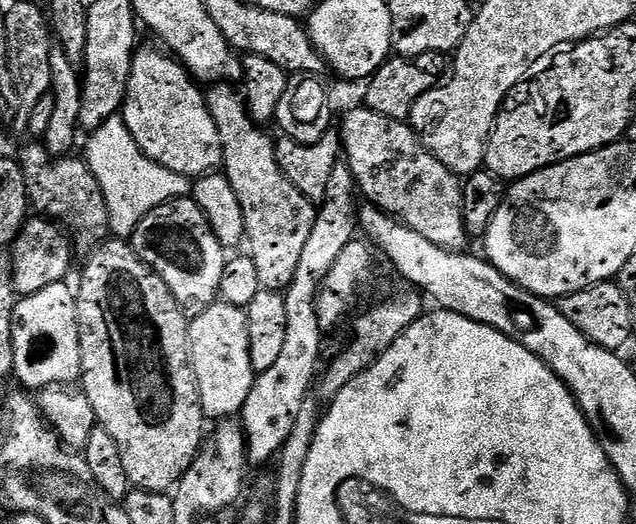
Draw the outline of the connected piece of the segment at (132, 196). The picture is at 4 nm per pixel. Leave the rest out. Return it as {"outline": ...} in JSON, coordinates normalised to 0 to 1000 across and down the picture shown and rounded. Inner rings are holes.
{"outline":[[[189,223],[171,227],[164,239],[151,244],[140,260],[135,273],[132,302],[137,315],[145,323],[157,361],[164,368],[164,384],[170,391],[170,414],[173,416],[173,448],[187,456],[203,458],[211,447],[211,439],[252,391],[258,391],[272,380],[289,380],[300,370],[302,349],[289,334],[278,334],[264,323],[258,323],[245,307],[234,303],[223,286],[214,277],[201,239]]]}

